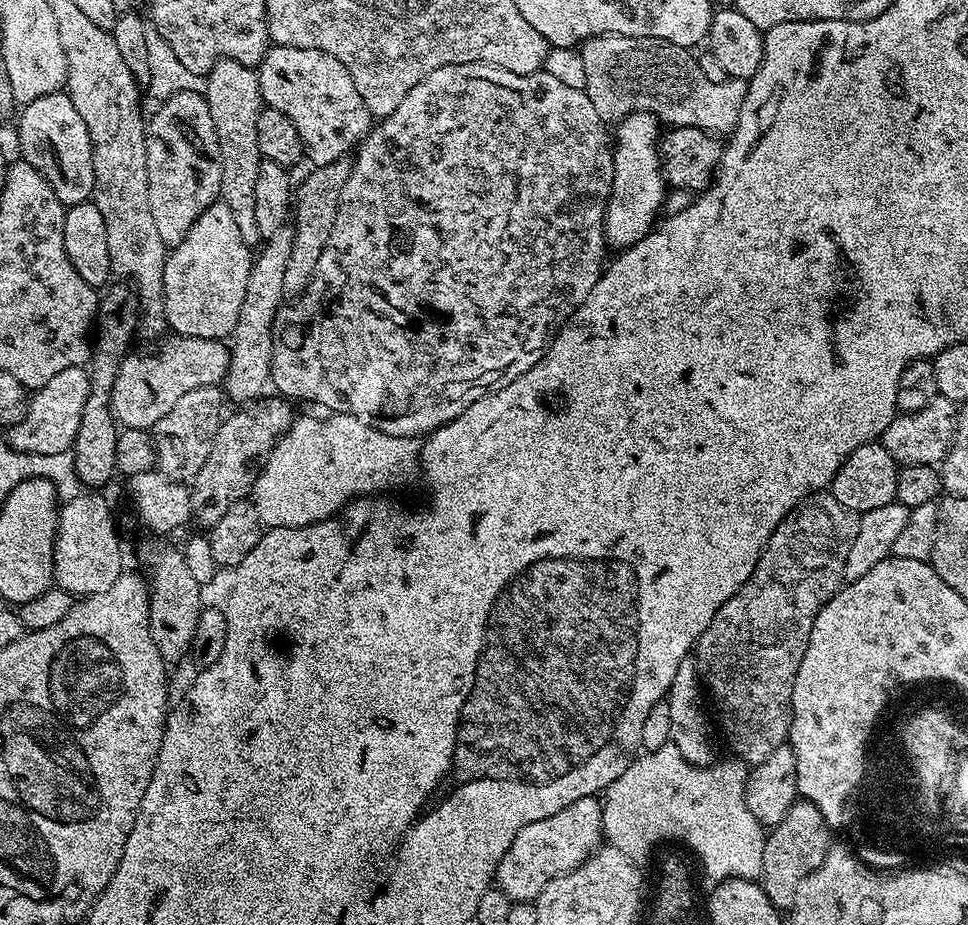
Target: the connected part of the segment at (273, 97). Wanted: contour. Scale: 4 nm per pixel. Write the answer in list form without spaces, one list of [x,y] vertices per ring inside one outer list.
[[[293,44],[269,47],[258,66],[256,77],[261,101],[267,107],[282,110],[282,114],[286,114],[286,118],[294,122],[294,130],[298,130],[298,138],[304,147],[304,156],[312,159],[313,165],[333,164],[335,160],[345,159],[373,127],[374,118],[366,110],[366,102],[362,102],[362,96],[355,89],[354,82],[350,78],[350,70],[346,70],[346,66],[338,62],[338,58],[322,50],[295,48]]]

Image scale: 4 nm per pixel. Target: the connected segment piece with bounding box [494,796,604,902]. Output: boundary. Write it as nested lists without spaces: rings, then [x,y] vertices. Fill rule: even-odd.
[[[587,796],[578,798],[578,802],[570,802],[570,806],[558,810],[558,814],[550,814],[550,818],[542,818],[542,822],[522,826],[514,842],[510,842],[510,850],[506,850],[502,862],[498,862],[495,887],[512,902],[535,901],[551,880],[574,870],[601,847],[603,813],[601,801],[596,796]]]

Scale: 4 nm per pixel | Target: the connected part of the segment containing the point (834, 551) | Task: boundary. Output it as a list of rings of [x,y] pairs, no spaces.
[[[828,490],[813,492],[811,496],[800,501],[790,514],[786,514],[786,518],[774,530],[774,534],[770,534],[768,544],[762,550],[750,578],[718,609],[694,645],[694,661],[699,672],[699,681],[706,689],[707,695],[712,695],[712,704],[716,707],[717,718],[720,719],[720,732],[724,735],[725,742],[732,747],[731,755],[739,758],[745,765],[755,766],[766,762],[766,758],[770,758],[774,750],[785,747],[792,721],[794,678],[798,674],[798,666],[802,666],[802,658],[806,654],[806,646],[810,642],[810,630],[814,626],[814,618],[818,618],[818,610],[822,610],[822,606],[826,606],[826,602],[842,587],[846,553],[850,551],[850,542],[854,542],[854,534],[858,534],[860,517],[861,513],[846,510],[846,506],[842,506],[842,502],[838,502],[838,498],[834,498]]]

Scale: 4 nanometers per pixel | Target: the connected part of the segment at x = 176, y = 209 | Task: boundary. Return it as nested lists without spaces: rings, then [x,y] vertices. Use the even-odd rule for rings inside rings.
[[[180,92],[159,105],[160,109],[147,121],[144,134],[146,146],[146,170],[148,171],[148,197],[150,214],[154,214],[154,226],[158,226],[158,238],[166,246],[174,246],[194,226],[196,219],[209,206],[217,203],[220,194],[220,151],[214,134],[214,118],[210,118],[210,106],[198,92]]]

